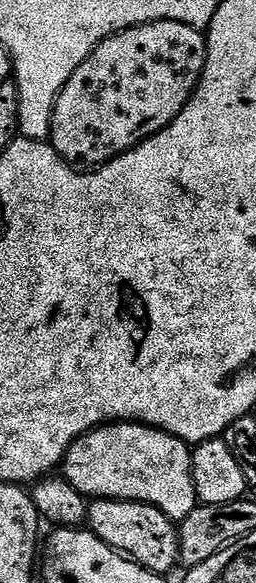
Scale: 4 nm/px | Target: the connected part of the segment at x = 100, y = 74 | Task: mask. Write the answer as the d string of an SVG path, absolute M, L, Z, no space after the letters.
M169 19L131 27L102 41L94 53L78 65L56 98L50 136L52 147L77 169L103 167L111 159L126 154L144 139L169 127L174 117L182 113L196 91L207 56L208 40L201 28Z

